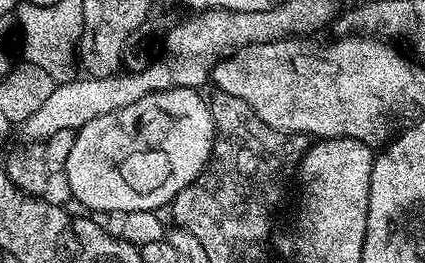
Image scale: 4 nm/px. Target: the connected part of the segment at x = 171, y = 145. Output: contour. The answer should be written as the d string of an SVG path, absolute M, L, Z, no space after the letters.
M162 89L156 93L149 93L143 99L137 99L137 103L129 103L129 107L121 107L117 111L113 111L109 115L101 115L97 119L93 119L89 123L85 123L83 127L77 130L73 139L73 147L67 156L67 162L63 165L62 176L67 177L67 189L84 205L87 209L96 209L99 213L147 213L150 209L159 209L170 206L175 197L189 183L193 183L193 179L197 179L207 160L211 157L211 148L213 147L213 139L215 138L215 124L211 118L211 106L208 98L202 97L202 92L193 89Z

